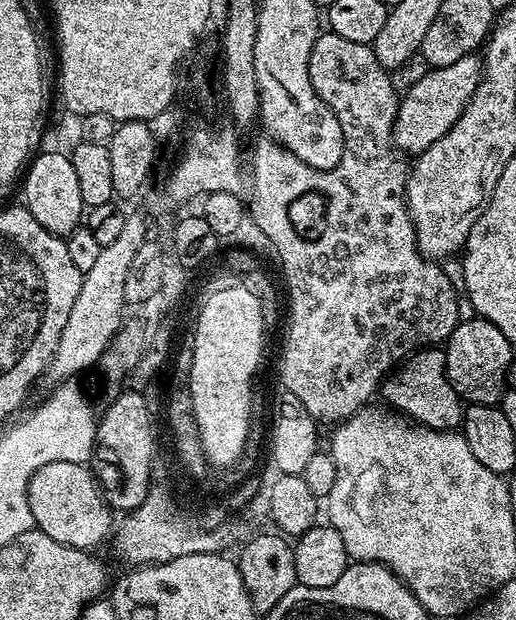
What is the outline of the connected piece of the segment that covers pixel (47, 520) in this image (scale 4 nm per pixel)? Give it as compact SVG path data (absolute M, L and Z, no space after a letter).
M48 462L46 466L40 466L36 474L28 482L28 506L32 506L32 518L37 531L48 534L55 542L64 542L64 546L76 546L87 550L97 549L101 540L109 541L116 528L115 517L111 509L104 503L104 493L99 481L94 480L92 473L86 469L85 463L76 462Z

